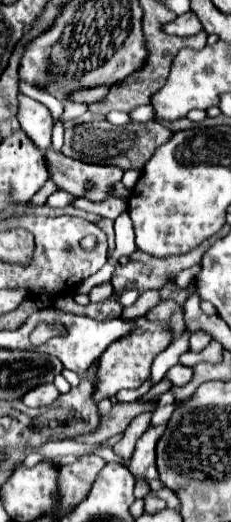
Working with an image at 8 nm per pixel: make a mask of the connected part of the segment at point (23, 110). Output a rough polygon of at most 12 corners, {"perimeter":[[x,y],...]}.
{"perimeter":[[19,95],[17,119],[25,135],[41,149],[51,147],[49,109]]}

